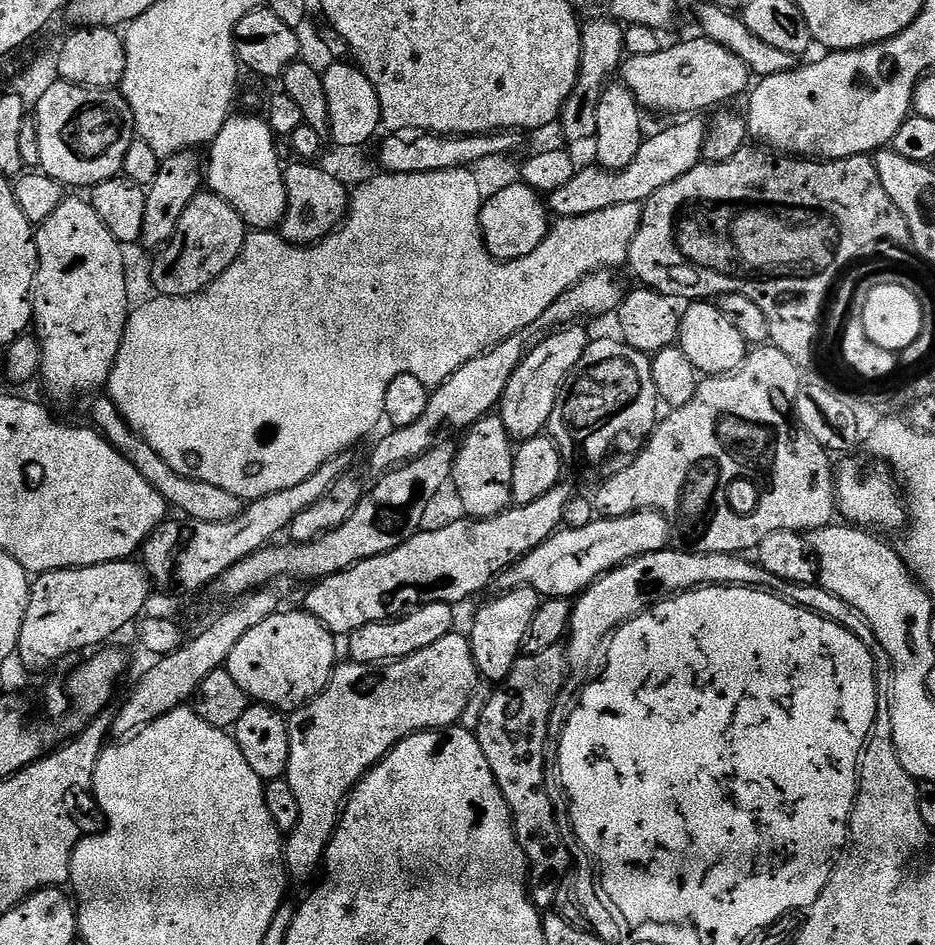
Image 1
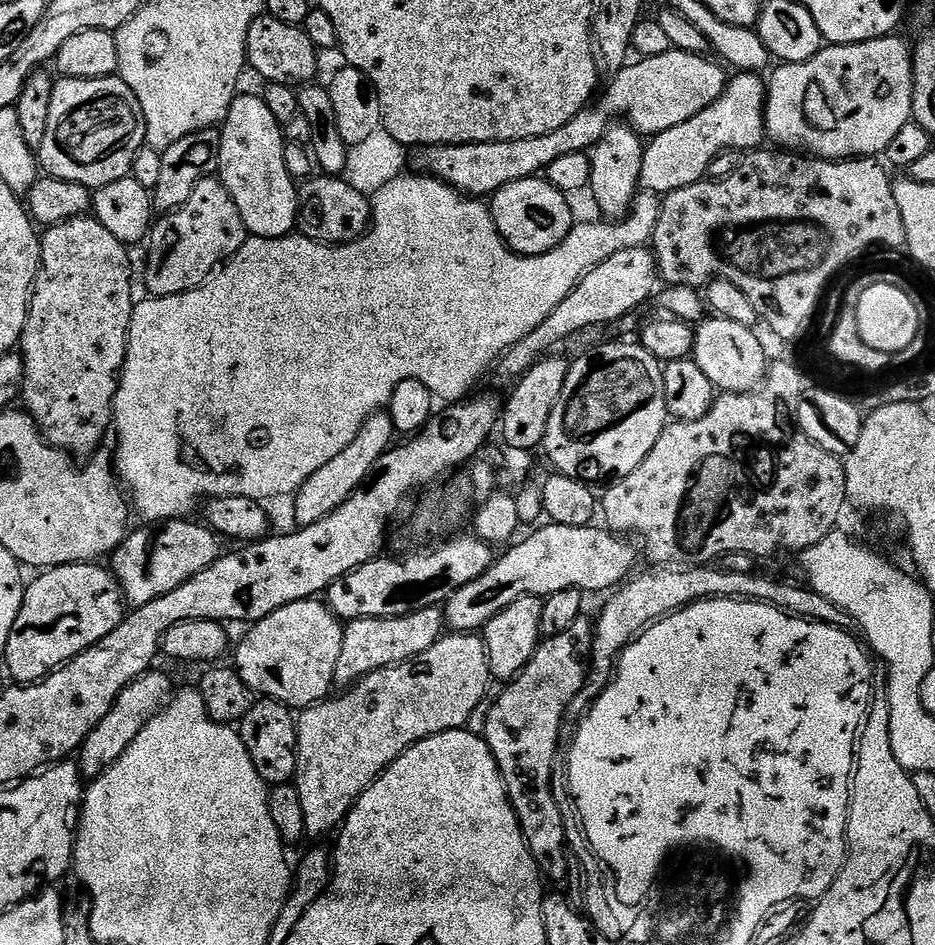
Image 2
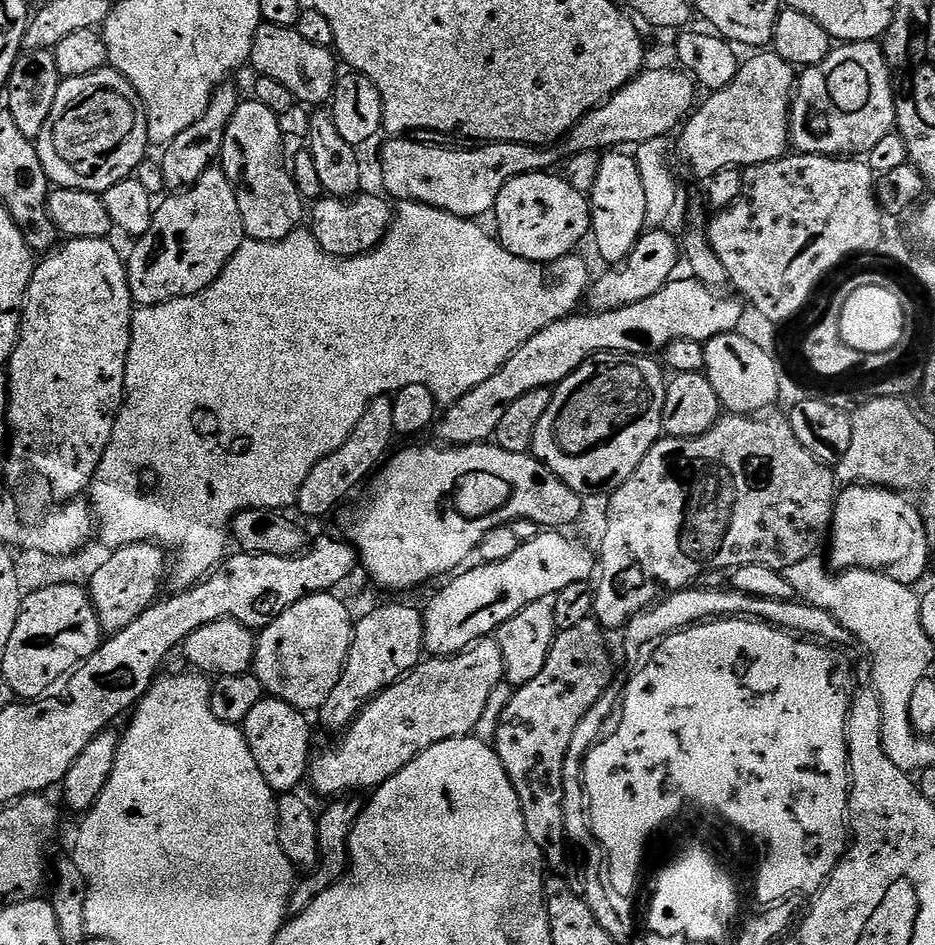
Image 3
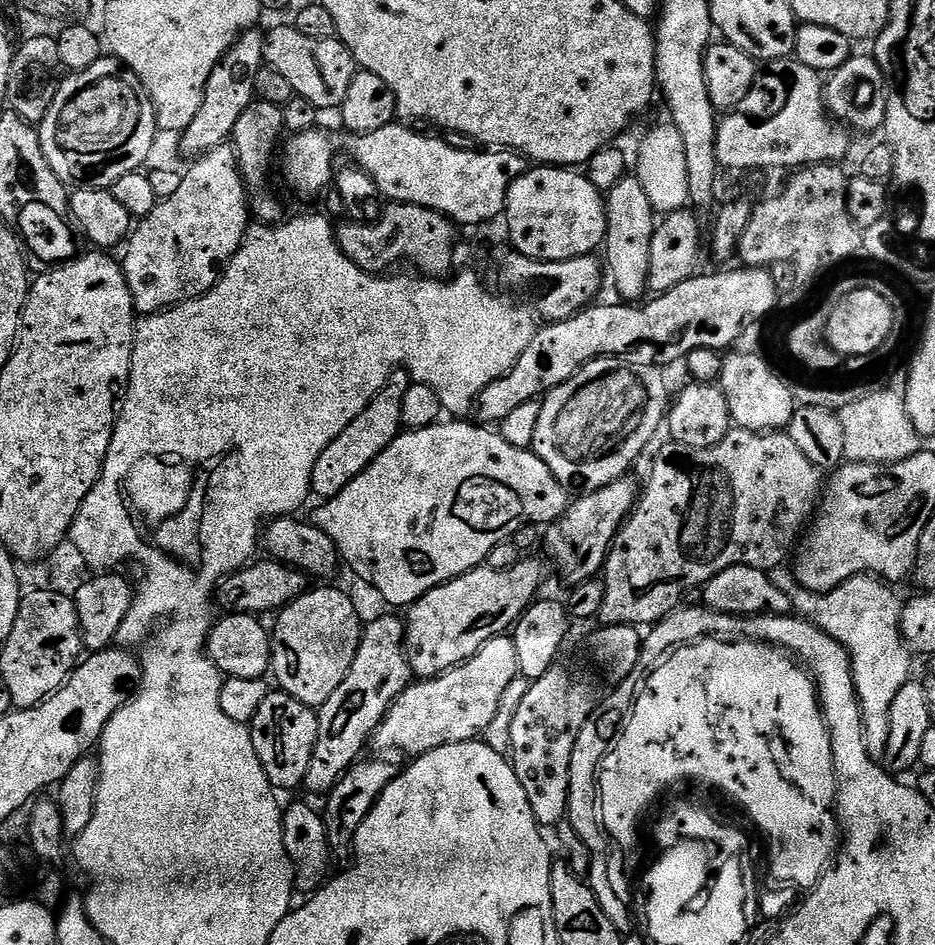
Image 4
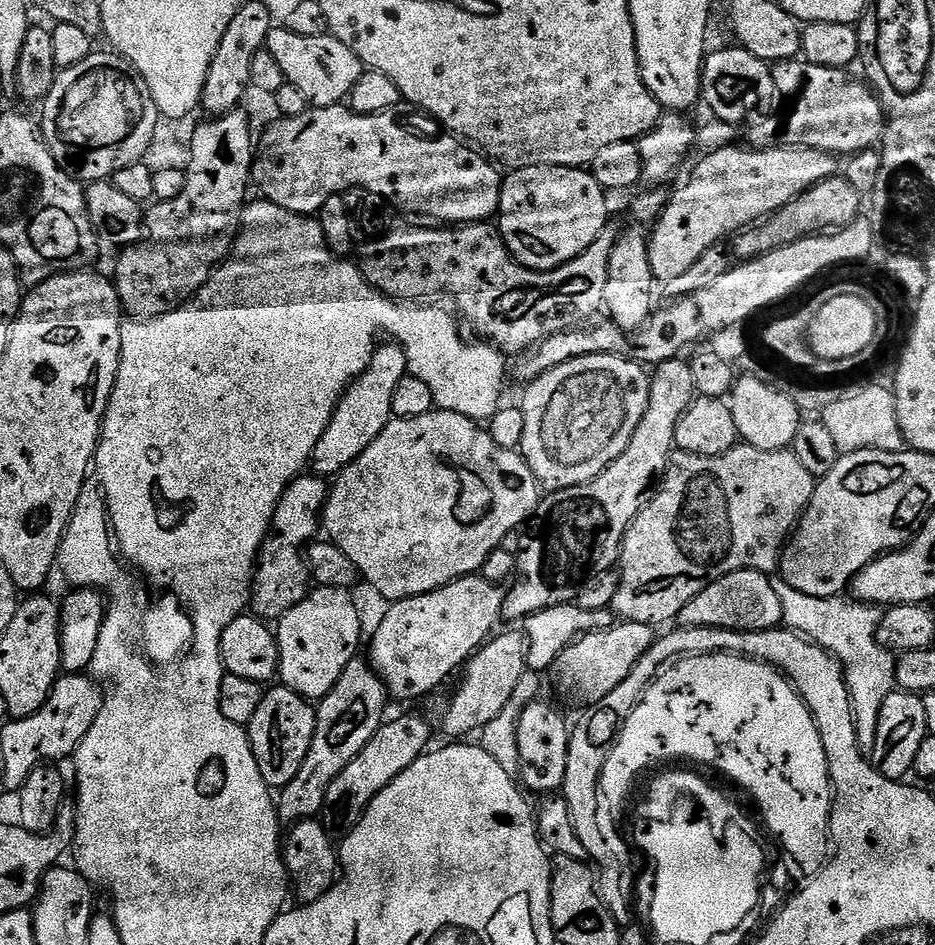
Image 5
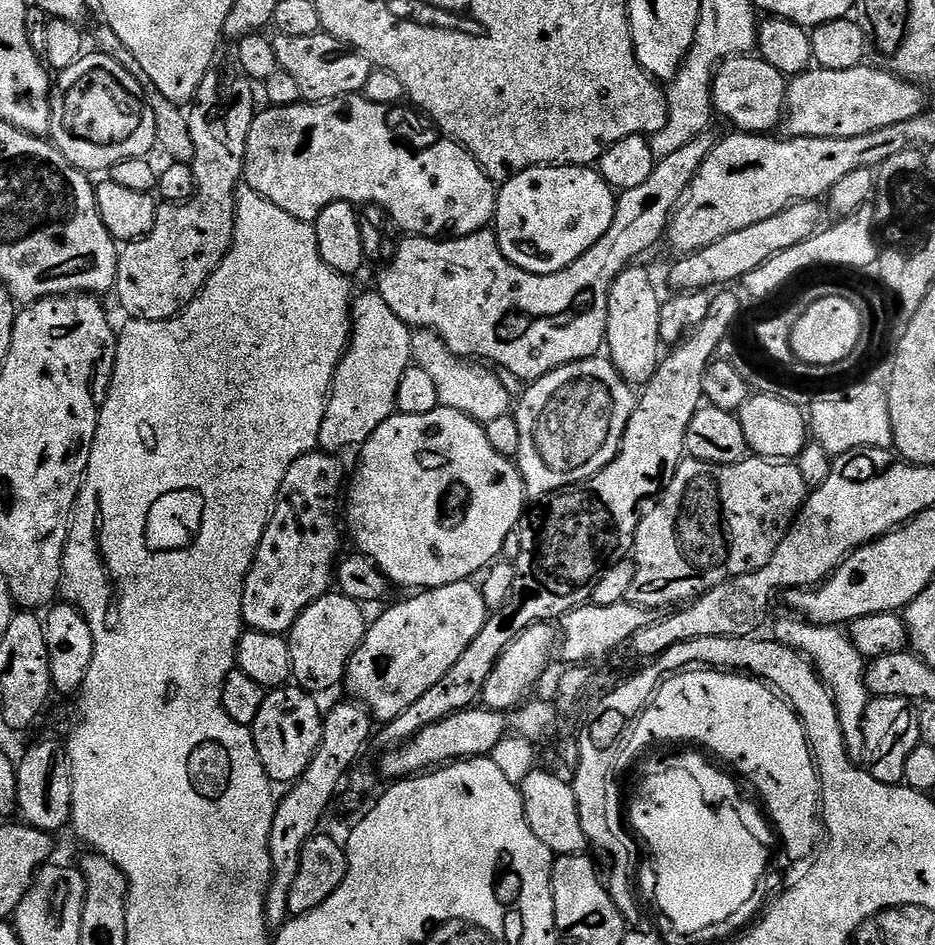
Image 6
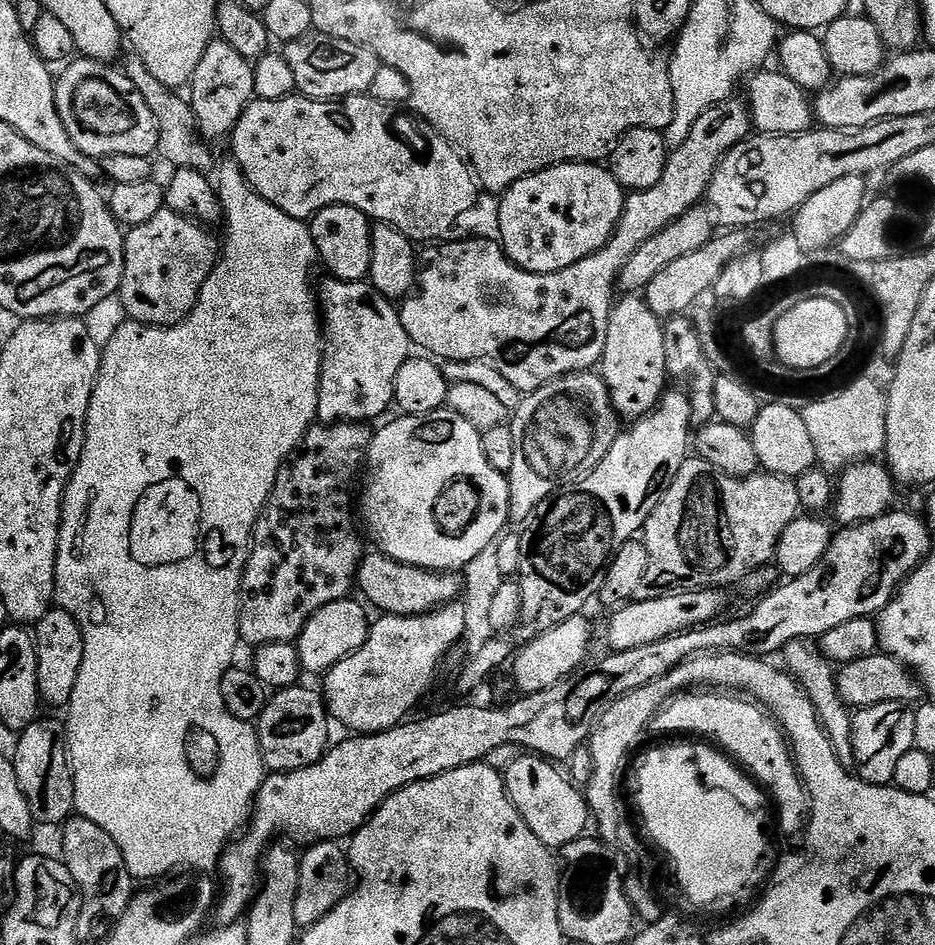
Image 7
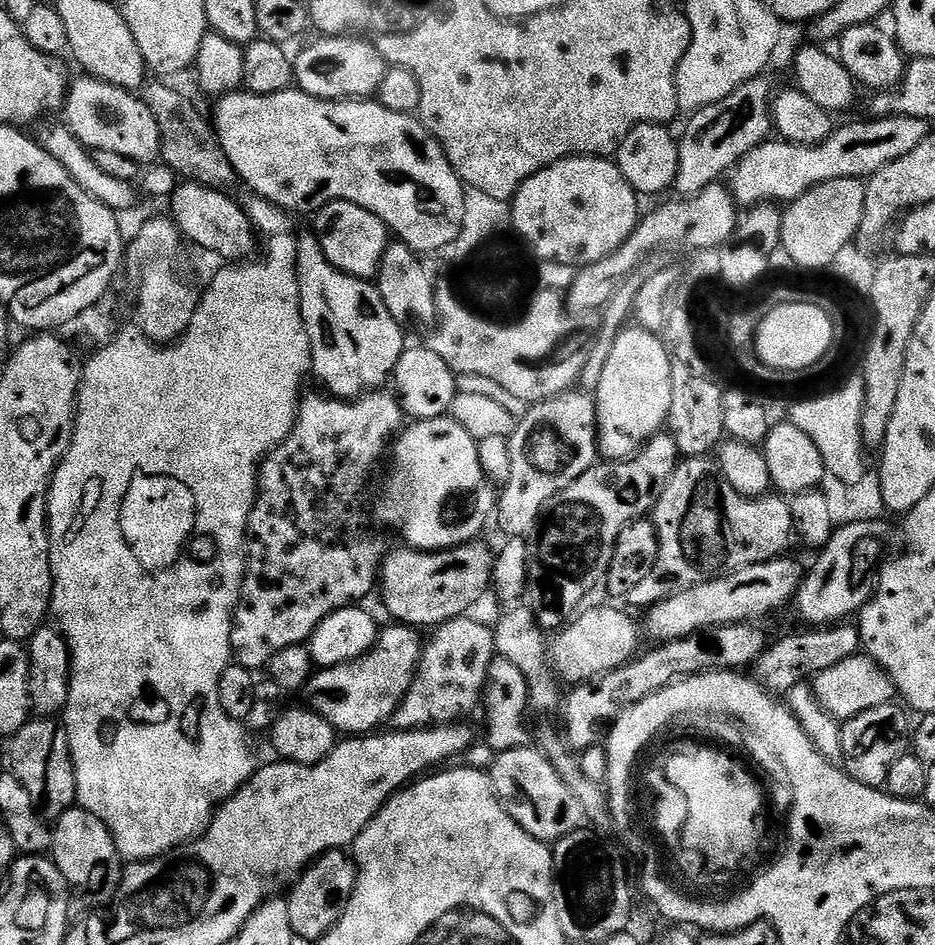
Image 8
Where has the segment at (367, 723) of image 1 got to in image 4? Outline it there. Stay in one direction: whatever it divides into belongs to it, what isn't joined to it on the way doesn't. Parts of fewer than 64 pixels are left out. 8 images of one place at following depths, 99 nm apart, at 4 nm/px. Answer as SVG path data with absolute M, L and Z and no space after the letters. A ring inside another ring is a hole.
M504 634L491 636L463 664L438 676L409 683L372 733L370 748L376 752L405 752L408 758L415 758L447 744L477 739L504 700L504 652L512 652L511 639Z

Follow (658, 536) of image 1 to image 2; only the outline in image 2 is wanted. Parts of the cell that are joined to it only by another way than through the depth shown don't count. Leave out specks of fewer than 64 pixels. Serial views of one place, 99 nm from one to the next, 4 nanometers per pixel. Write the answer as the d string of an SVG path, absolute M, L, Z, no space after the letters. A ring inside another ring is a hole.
M548 522L544 525L545 528L537 527L533 536L513 543L501 560L500 557L493 559L486 574L462 586L462 590L447 600L446 624L449 629L472 634L483 629L490 618L506 610L510 602L523 596L543 598L567 588L578 588L585 594L604 592L607 588L623 585L633 575L634 548L624 542L621 535L603 527L588 528L592 526L581 526L576 522Z

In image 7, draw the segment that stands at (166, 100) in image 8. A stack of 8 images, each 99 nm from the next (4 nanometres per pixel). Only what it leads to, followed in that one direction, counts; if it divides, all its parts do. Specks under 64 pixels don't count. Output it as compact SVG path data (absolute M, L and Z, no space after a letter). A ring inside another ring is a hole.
M128 52L123 55L123 60L124 76L128 77L130 82L134 83L134 88L142 94L142 100L146 102L146 106L150 107L159 126L159 146L157 148L159 156L161 155L173 169L188 168L203 172L207 171L208 167L211 169L213 167L212 154L208 150L209 145L194 133L196 116L192 112L189 101L185 97L180 98L179 93L159 82L154 74L146 69L146 64L142 62L140 55Z

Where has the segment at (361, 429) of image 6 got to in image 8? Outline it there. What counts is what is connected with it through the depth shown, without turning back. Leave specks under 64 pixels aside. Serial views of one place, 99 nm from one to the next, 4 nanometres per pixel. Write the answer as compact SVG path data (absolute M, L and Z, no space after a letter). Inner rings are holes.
M315 234L301 235L296 245L302 322L312 347L311 375L316 375L324 387L321 389L337 400L355 400L366 392L383 389L406 347L401 321L386 310L375 283L352 277L327 260Z

